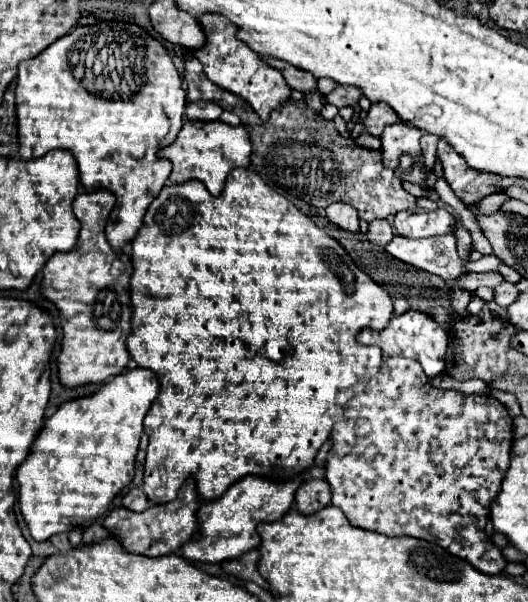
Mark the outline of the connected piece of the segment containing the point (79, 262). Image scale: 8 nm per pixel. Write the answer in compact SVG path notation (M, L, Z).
M94 191L94 193L80 193L74 203L74 215L80 221L80 235L78 243L68 253L56 253L42 269L42 297L56 305L60 315L64 317L62 325L62 351L58 355L58 377L60 383L68 389L76 389L88 383L104 383L108 377L116 377L126 371L126 363L130 355L126 351L126 337L130 335L130 275L132 275L132 261L124 253L114 253L106 241L104 227L108 215L114 207L114 195L110 191Z

